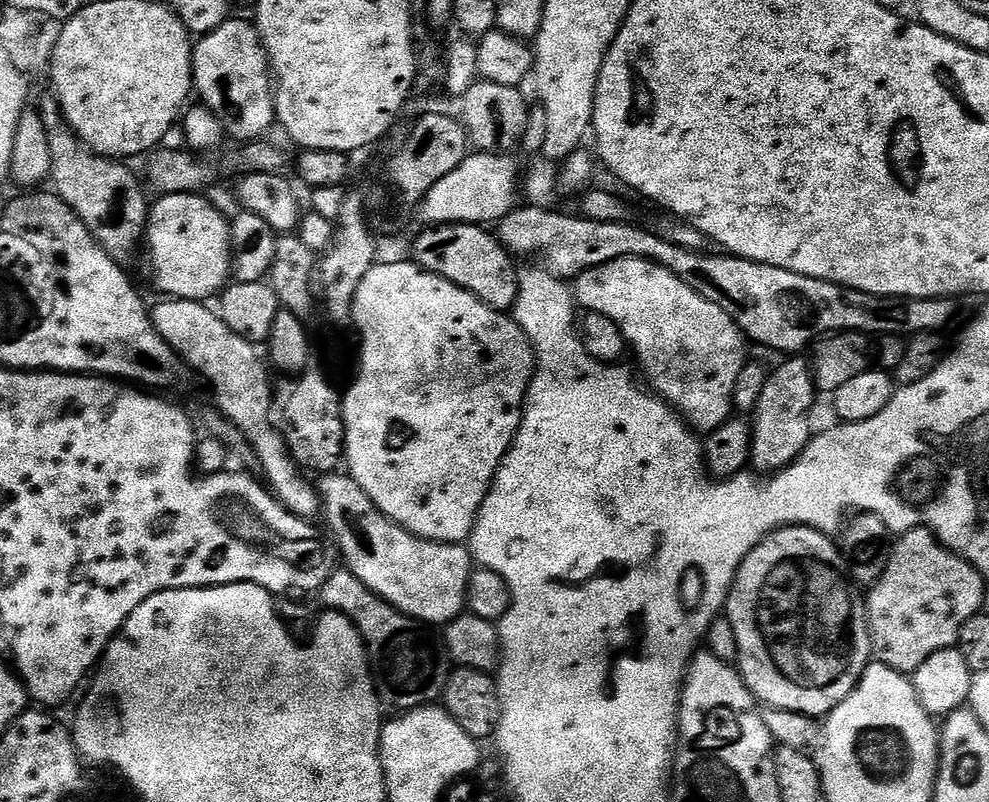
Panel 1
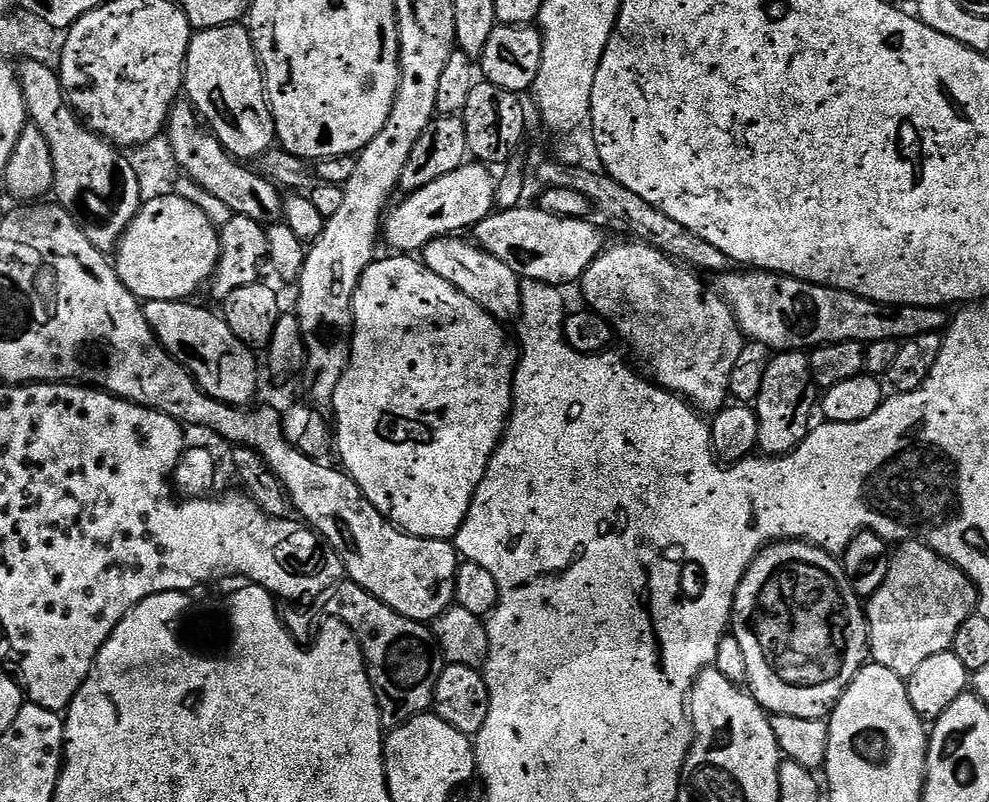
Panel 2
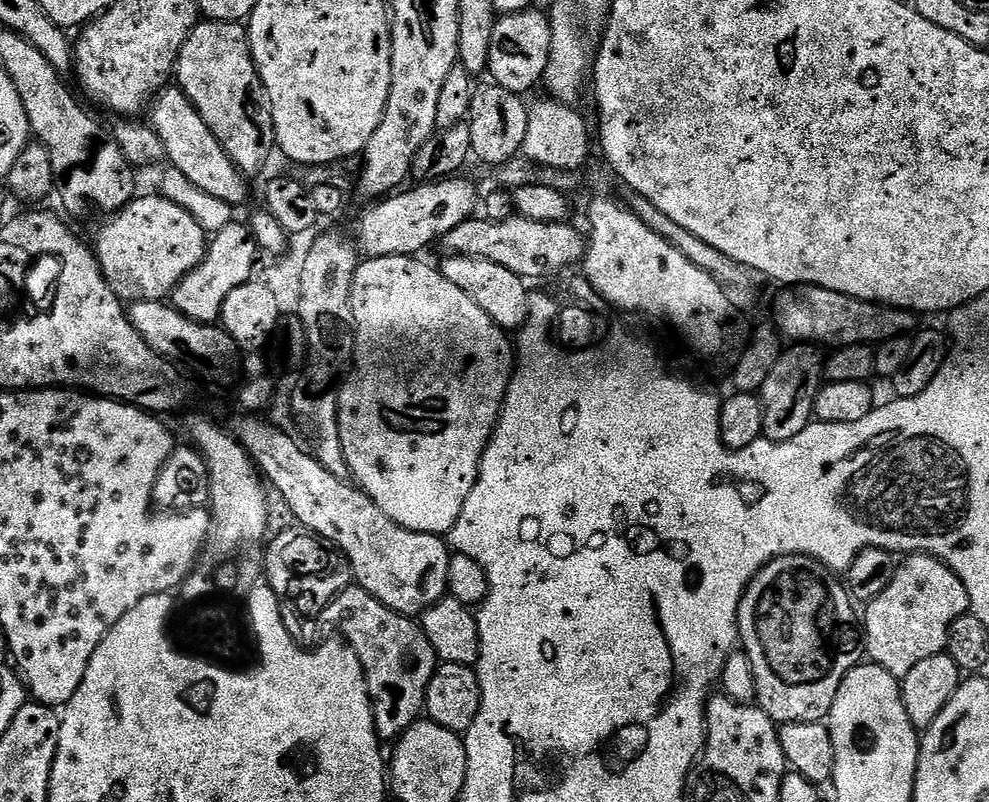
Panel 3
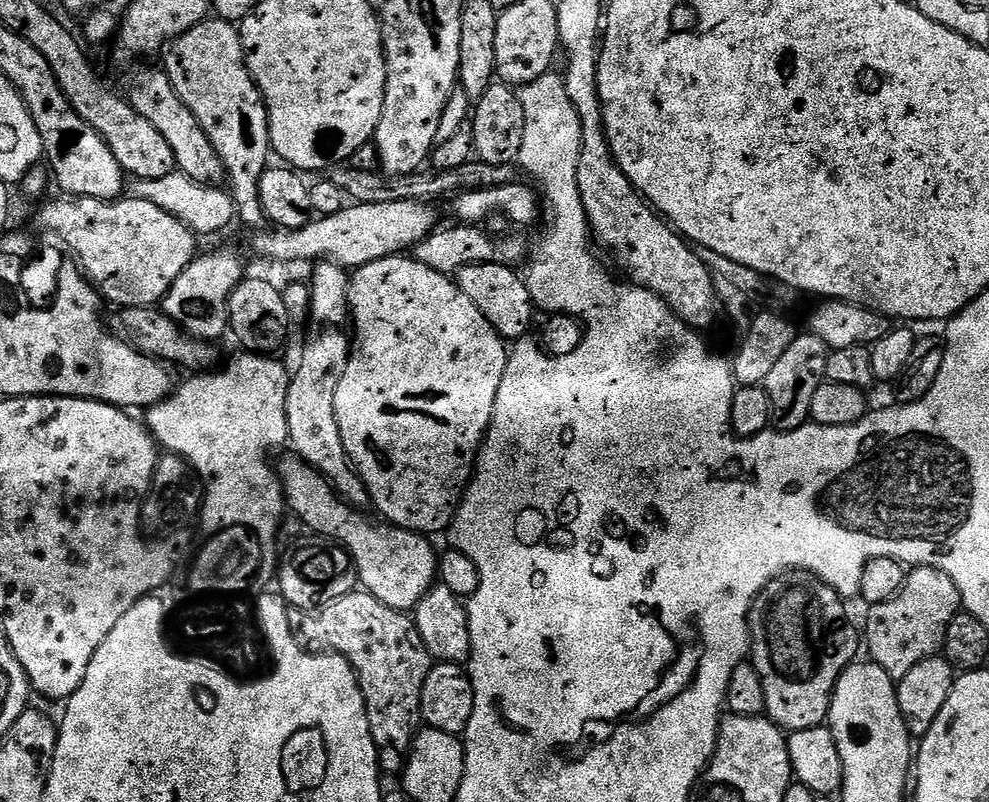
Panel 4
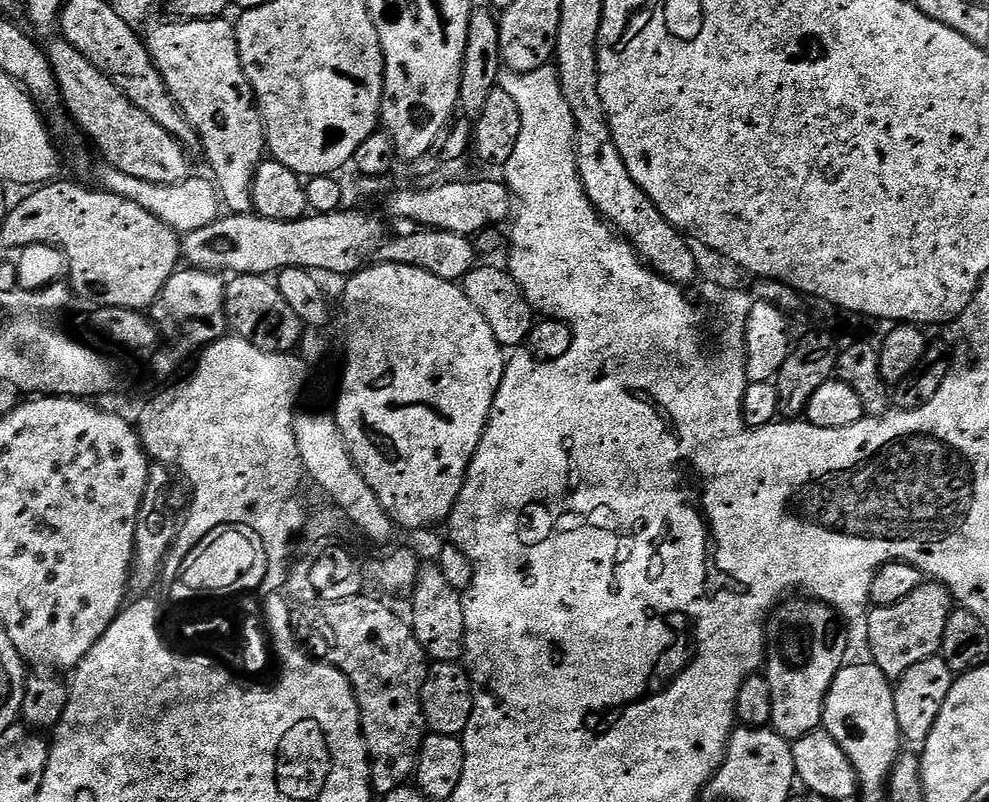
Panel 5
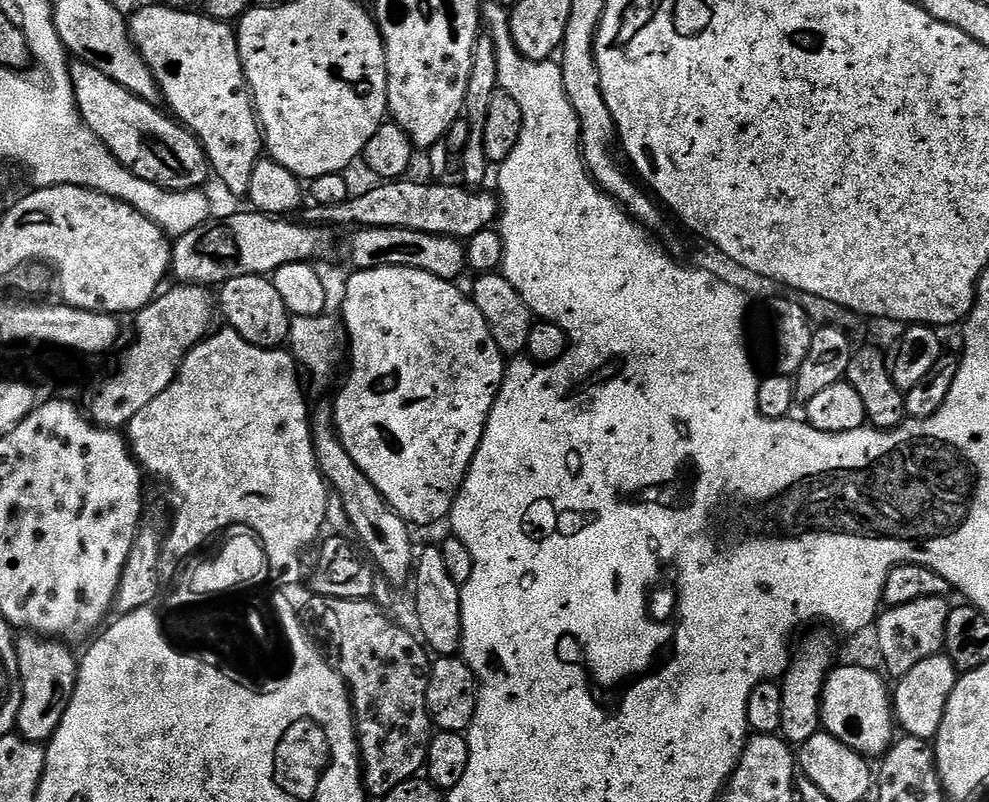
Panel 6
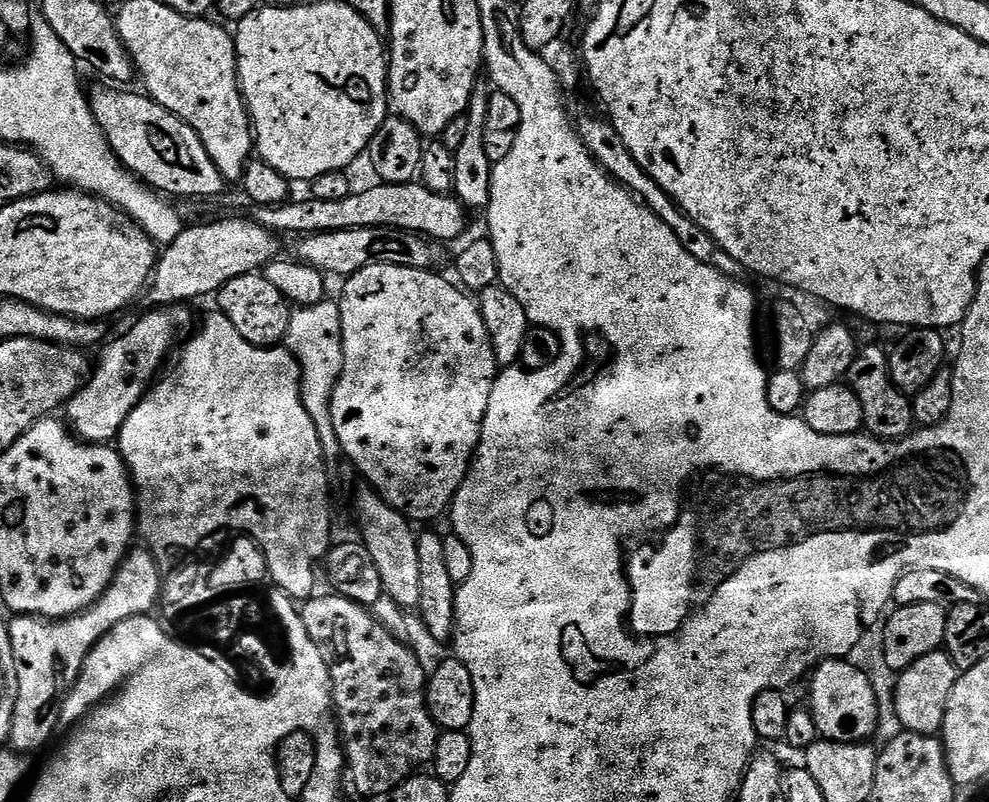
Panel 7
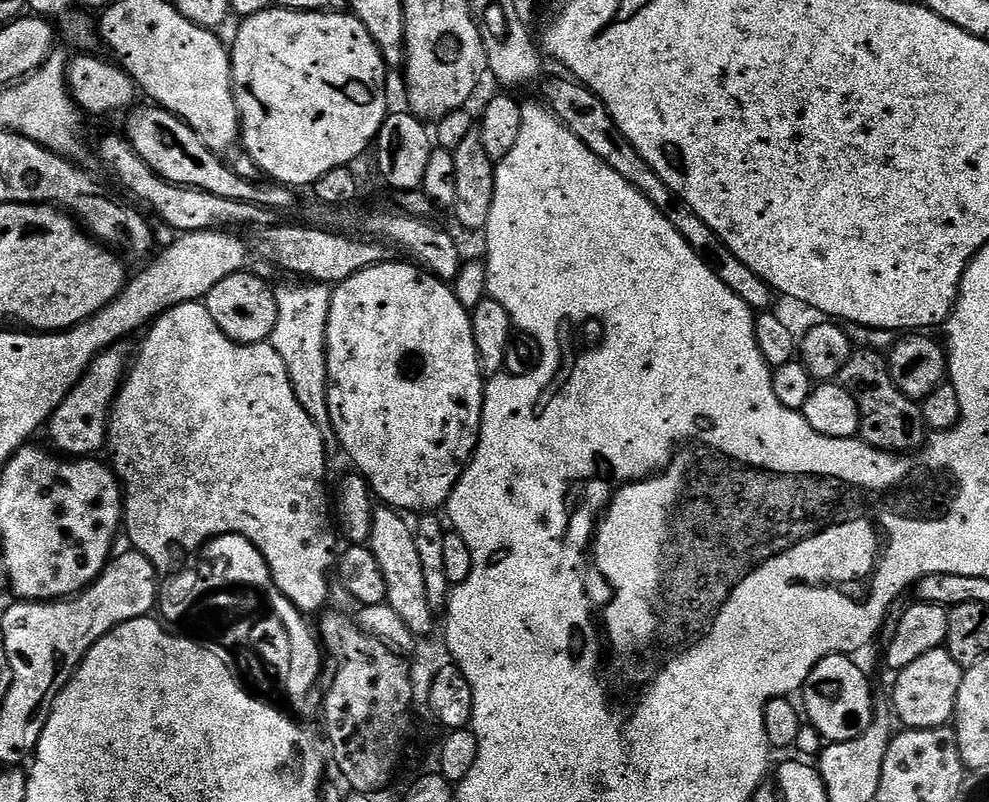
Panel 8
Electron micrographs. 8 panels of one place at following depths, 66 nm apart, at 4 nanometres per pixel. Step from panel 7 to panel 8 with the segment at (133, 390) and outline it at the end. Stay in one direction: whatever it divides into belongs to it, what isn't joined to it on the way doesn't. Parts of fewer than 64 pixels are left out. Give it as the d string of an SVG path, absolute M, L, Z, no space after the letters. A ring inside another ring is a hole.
M113 346L100 353L88 367L81 378L66 394L66 398L52 412L46 425L46 433L52 439L51 447L64 458L92 458L105 451L108 443L108 421L110 409L116 403L121 384L124 383L126 369L130 364L130 356L119 352Z

